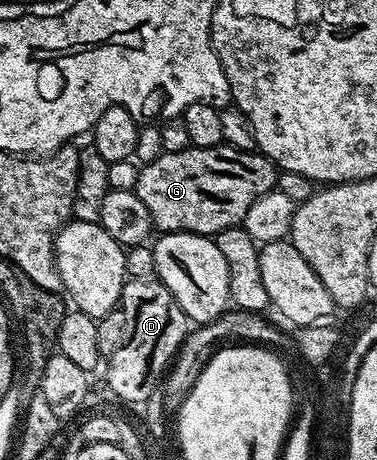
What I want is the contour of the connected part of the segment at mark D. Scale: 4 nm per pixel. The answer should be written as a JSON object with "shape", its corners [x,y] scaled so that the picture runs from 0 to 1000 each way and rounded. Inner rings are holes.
{"shape":[[[416,602],[340,604],[326,620],[321,672],[332,680],[332,750],[281,783],[284,833],[316,867],[387,878],[414,857],[411,839],[451,780],[488,752],[501,726],[496,683],[469,663],[459,637]]]}

